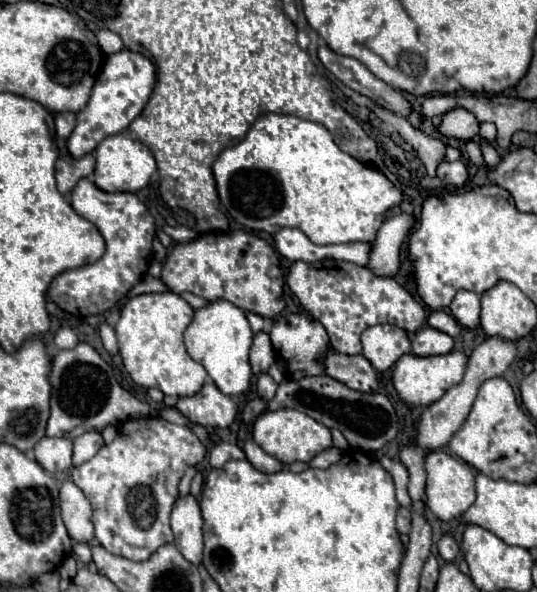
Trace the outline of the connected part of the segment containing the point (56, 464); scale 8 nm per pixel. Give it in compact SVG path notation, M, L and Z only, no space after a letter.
M42 437L34 447L34 455L48 473L66 473L72 469L72 439Z

